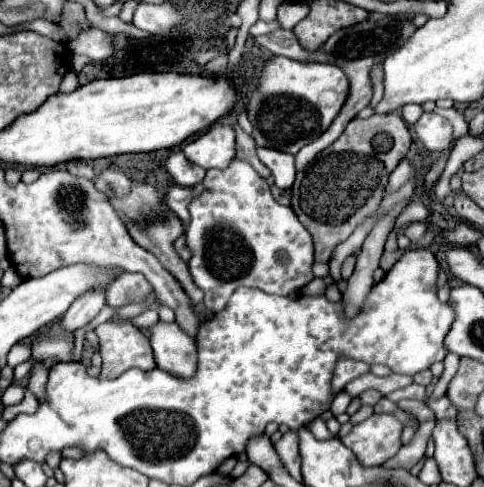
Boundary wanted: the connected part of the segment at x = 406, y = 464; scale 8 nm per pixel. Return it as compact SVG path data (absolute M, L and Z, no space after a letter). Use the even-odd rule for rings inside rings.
M422 422L414 434L414 438L410 440L410 444L402 446L402 450L390 458L386 464L382 464L384 468L406 468L410 470L420 458L424 458L424 452L426 452L426 442L432 434L432 428L434 428L434 422Z

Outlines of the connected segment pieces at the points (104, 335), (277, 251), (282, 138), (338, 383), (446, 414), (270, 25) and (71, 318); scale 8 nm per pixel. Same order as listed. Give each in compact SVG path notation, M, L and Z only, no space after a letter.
M104 322L96 328L100 338L100 378L116 378L130 368L156 368L150 340L130 322Z
M232 160L224 170L208 170L204 178L204 192L190 202L190 226L186 228L188 248L194 252L188 266L194 284L204 292L204 304L210 312L222 310L232 290L238 286L260 288L268 294L288 296L290 292L306 286L312 276L312 262L314 262L314 248L312 236L300 224L294 210L290 206L278 204L272 194L270 186L264 178L260 178L252 166L242 160Z
M274 56L262 68L258 88L248 102L248 118L254 124L252 136L258 146L298 154L302 146L314 142L324 130L328 130L336 114L340 114L344 98L348 98L348 78L340 68Z
M340 358L338 364L336 364L336 370L334 370L334 380L332 380L332 390L334 392L342 392L344 386L362 376L362 374L368 374L370 372L370 366L364 364L364 362L354 362L354 360L348 360L348 358Z
M442 396L442 398L438 398L438 400L430 400L428 406L434 410L434 414L436 414L438 420L440 420L440 418L452 418L452 416L458 414L456 406L448 400L448 396Z
M277 19L273 20L272 22L258 20L258 22L256 22L252 28L250 28L250 34L252 34L252 36L260 36L266 33L274 32L280 28L282 28L282 26L280 26Z
M92 290L92 294L88 292L88 294L80 296L80 298L70 306L70 310L64 314L64 318L60 320L62 330L74 334L78 328L84 328L90 320L94 320L94 318L98 316L98 312L102 310L104 304L106 304L104 292Z

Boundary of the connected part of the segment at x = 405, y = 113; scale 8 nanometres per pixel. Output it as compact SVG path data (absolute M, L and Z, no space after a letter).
M408 104L402 108L402 118L406 120L406 124L414 124L420 116L422 116L422 108L418 104Z

